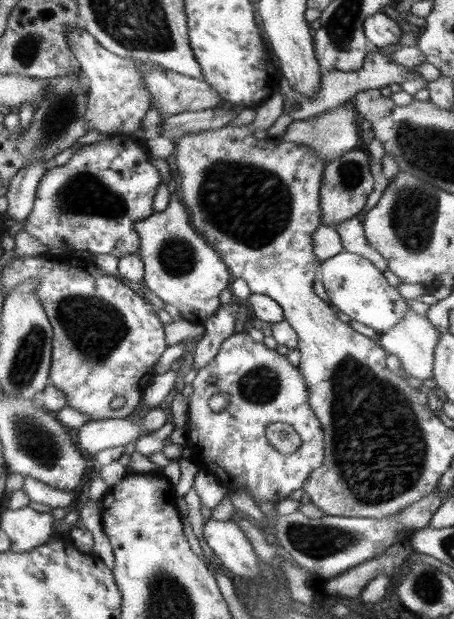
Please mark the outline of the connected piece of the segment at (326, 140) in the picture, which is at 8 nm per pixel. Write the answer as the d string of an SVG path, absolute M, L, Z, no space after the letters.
M349 101L343 102L340 106L331 108L322 115L318 114L304 120L293 120L285 131L282 140L310 147L324 164L327 164L336 156L357 148L361 144L361 119L355 107L349 108L348 103Z

